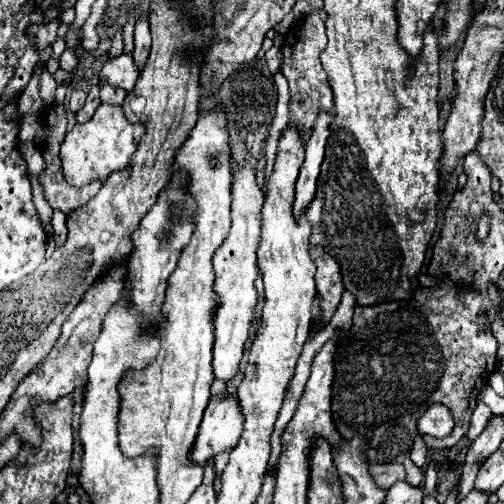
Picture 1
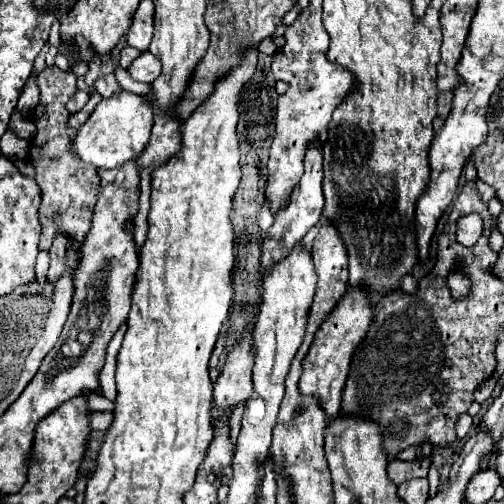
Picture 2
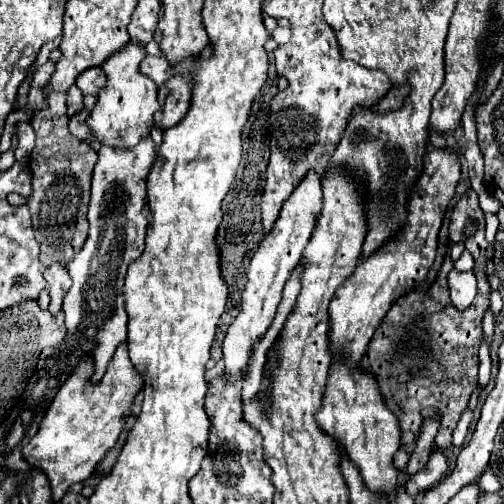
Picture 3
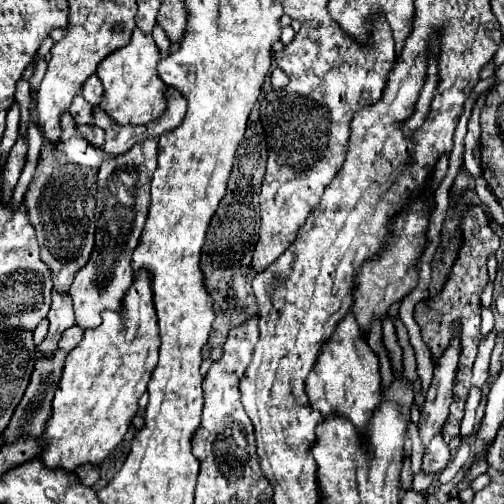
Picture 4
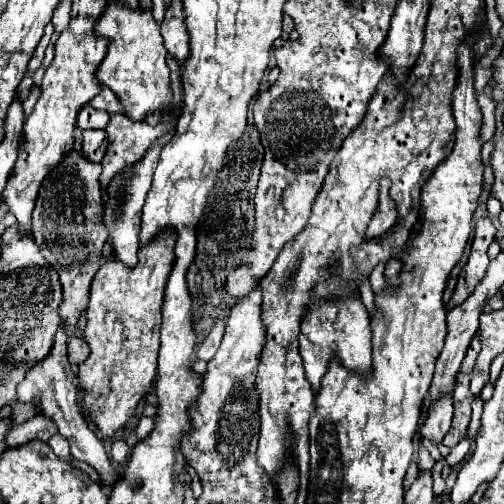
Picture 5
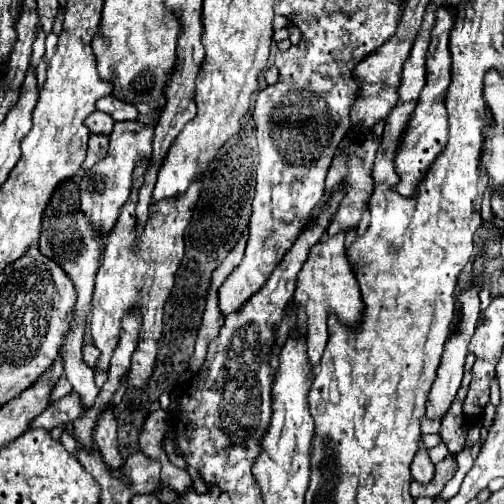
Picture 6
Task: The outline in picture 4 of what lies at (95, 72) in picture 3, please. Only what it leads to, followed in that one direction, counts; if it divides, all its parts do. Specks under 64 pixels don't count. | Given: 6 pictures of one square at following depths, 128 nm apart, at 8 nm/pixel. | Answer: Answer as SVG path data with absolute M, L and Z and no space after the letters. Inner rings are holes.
M96 74L84 82L82 96L84 96L84 100L90 102L92 106L98 106L98 104L100 104L102 94L104 94L104 88L102 88L102 84L100 84L100 80L98 80Z

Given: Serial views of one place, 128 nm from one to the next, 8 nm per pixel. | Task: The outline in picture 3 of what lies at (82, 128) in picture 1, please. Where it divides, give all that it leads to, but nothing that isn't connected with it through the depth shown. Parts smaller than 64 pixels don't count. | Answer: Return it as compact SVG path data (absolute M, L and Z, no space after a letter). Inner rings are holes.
M128 44L124 50L112 54L104 64L102 70L108 76L108 84L98 94L98 102L86 120L86 126L92 130L96 142L102 146L112 146L116 150L134 148L140 140L148 138L152 130L152 116L160 108L158 104L158 88L156 84L138 72L140 60L146 56L144 48L138 44Z

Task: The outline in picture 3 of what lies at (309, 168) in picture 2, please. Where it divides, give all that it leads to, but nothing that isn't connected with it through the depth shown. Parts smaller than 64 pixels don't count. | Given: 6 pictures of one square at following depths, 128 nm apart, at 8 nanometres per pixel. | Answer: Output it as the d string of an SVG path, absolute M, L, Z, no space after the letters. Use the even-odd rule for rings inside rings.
M308 172L308 176L304 176L304 180L300 182L300 188L296 188L296 192L292 192L292 196L284 202L284 208L280 210L280 216L272 226L272 232L264 236L256 254L252 256L246 274L248 284L242 292L240 314L230 324L222 344L226 382L246 380L250 360L254 354L254 344L266 334L268 326L274 320L276 308L282 298L284 282L288 280L292 268L298 264L304 246L308 244L308 236L312 236L312 228L316 226L316 216L320 216L320 204L322 204L322 176L318 172Z

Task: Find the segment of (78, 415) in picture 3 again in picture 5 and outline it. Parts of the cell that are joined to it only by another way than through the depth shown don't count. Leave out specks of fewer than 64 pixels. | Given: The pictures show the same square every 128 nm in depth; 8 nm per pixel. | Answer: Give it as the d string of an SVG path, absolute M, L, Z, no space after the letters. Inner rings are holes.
M166 230L154 242L140 248L136 268L118 264L110 256L106 264L100 266L100 270L96 272L92 280L90 302L86 308L88 324L84 330L84 340L90 346L90 356L78 364L76 378L78 378L78 388L84 394L82 412L88 416L88 422L92 422L92 426L96 428L102 440L112 438L120 428L126 426L138 402L146 396L146 392L152 388L156 380L156 358L158 358L160 349L160 306L162 306L162 296L164 296L164 284L166 284L166 278L174 262L174 256L172 256L174 242L176 242L174 232Z

